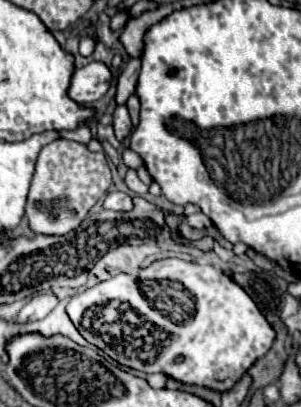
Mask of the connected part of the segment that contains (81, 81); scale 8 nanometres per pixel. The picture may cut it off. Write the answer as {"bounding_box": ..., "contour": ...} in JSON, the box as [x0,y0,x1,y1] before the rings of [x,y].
{"bounding_box":[69,63,111,105],"contour":[[[89,63],[73,73],[71,85],[69,85],[69,97],[81,105],[89,105],[97,99],[101,99],[109,87],[111,87],[111,71],[105,63]]]}

